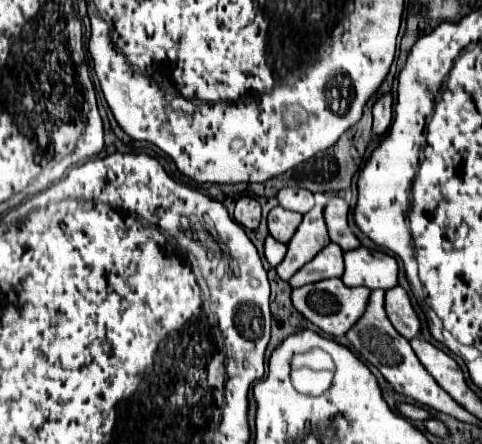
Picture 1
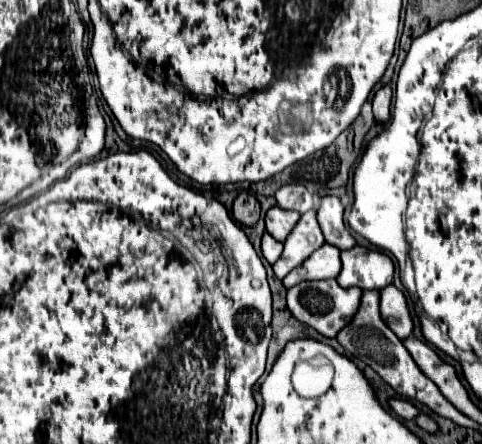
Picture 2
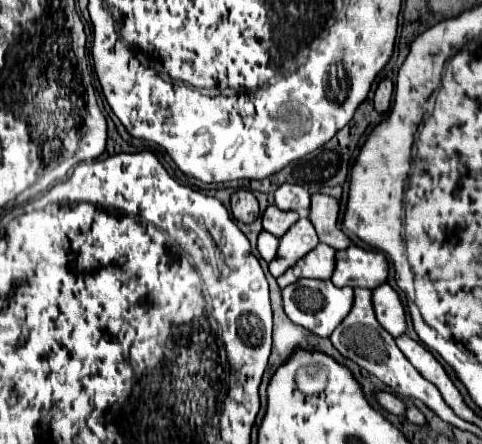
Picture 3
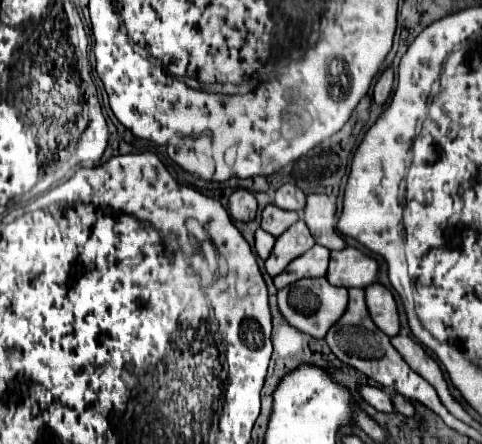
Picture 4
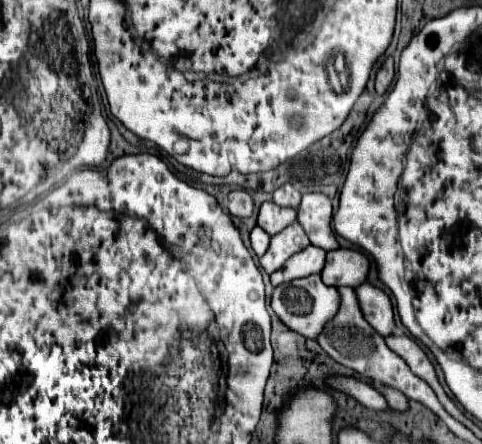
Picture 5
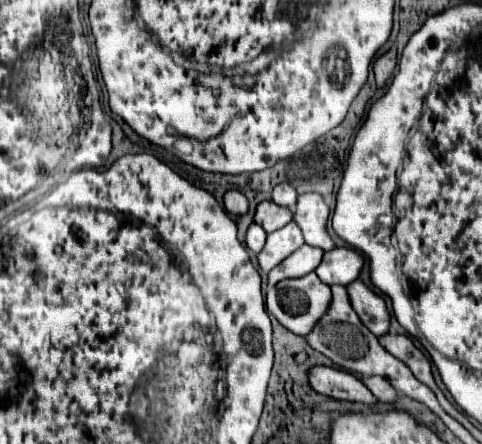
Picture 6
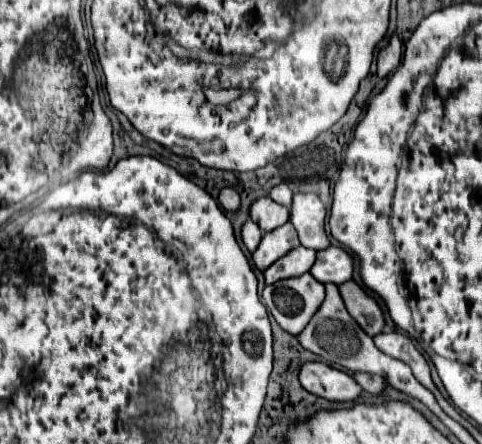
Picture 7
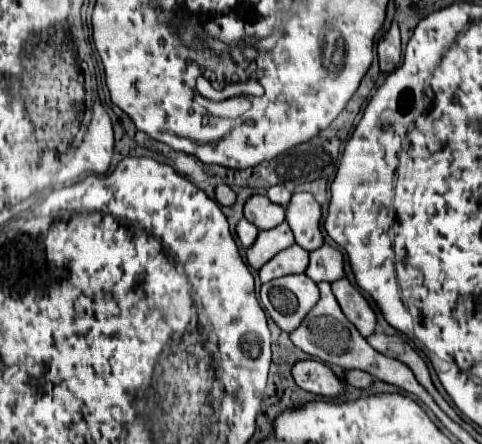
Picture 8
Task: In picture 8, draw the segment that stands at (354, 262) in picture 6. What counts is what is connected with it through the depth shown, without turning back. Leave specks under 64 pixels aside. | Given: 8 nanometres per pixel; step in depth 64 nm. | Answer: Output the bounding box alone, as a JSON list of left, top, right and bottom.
[306,244,344,282]

